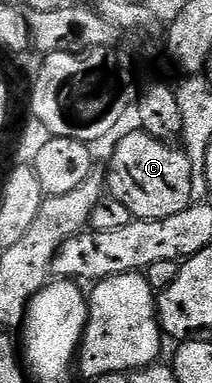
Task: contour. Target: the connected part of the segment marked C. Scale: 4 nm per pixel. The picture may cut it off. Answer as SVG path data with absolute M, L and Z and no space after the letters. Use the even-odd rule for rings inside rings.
M143 130L129 132L113 148L107 171L107 192L127 206L133 218L158 220L187 210L191 198L191 162L180 147L157 140ZM177 147L177 148L173 148Z

